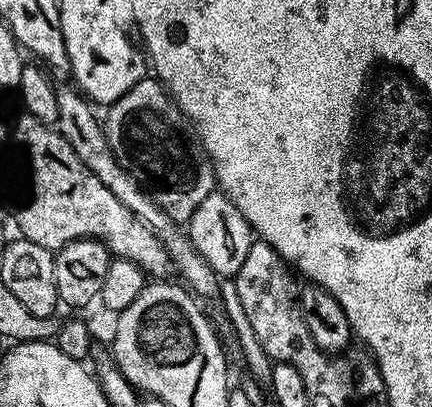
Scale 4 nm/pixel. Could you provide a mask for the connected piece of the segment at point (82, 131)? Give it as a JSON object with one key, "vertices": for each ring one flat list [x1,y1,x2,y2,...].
{"vertices":[[57,84,56,94,58,95,56,121,60,134,70,143,70,147,74,147,74,153,78,155,78,159,82,159,86,168,94,175,98,175,98,179,102,179,102,187,107,187,114,194,114,199,118,199,118,203,130,207,130,211,134,211,134,215,142,219,142,223,146,223,146,227,150,227,154,235,158,235,158,239,166,247,171,266,175,272,176,269,180,272,183,284,197,298,215,298,220,292,220,281,215,271,202,259,202,255,198,255,198,251,192,246,192,240,178,222,170,219,170,215,166,215,166,211,153,199,152,194,120,166,110,147,108,136,104,133,101,118,99,116,96,118,95,111,97,110,93,108,88,98,71,84,69,86]]}

